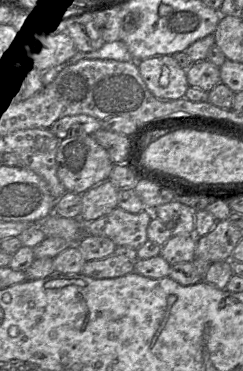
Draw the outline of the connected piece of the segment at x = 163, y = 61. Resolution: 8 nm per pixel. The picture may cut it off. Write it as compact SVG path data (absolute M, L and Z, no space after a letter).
M172 55L146 58L137 62L139 73L149 91L160 100L176 100L185 97L189 87L186 70L181 68Z

